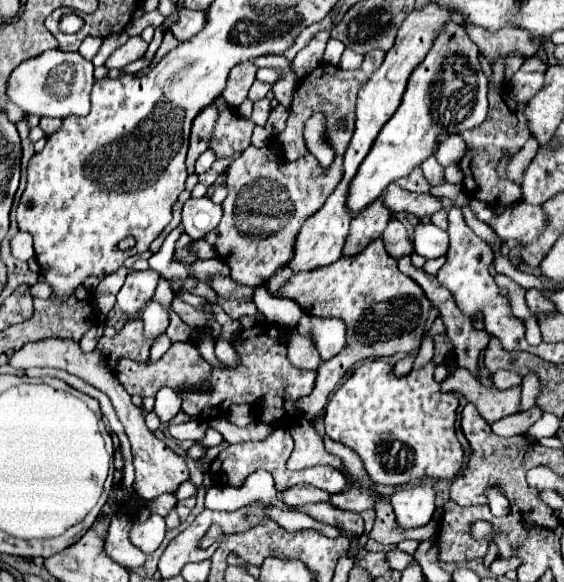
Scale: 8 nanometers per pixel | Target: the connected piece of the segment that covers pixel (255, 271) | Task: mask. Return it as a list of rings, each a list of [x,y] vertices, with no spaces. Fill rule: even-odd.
[[[247,147],[227,169],[227,199],[223,201],[223,219],[221,223],[205,235],[205,239],[215,247],[221,261],[225,261],[231,269],[231,279],[237,283],[245,283],[257,287],[259,283],[267,283],[277,271],[287,267],[287,259],[291,259],[291,251],[295,251],[295,235],[299,227],[315,213],[327,195],[337,187],[343,177],[343,159],[335,157],[331,167],[325,171],[319,167],[319,161],[313,155],[305,155],[293,163],[281,159],[269,147]]]

